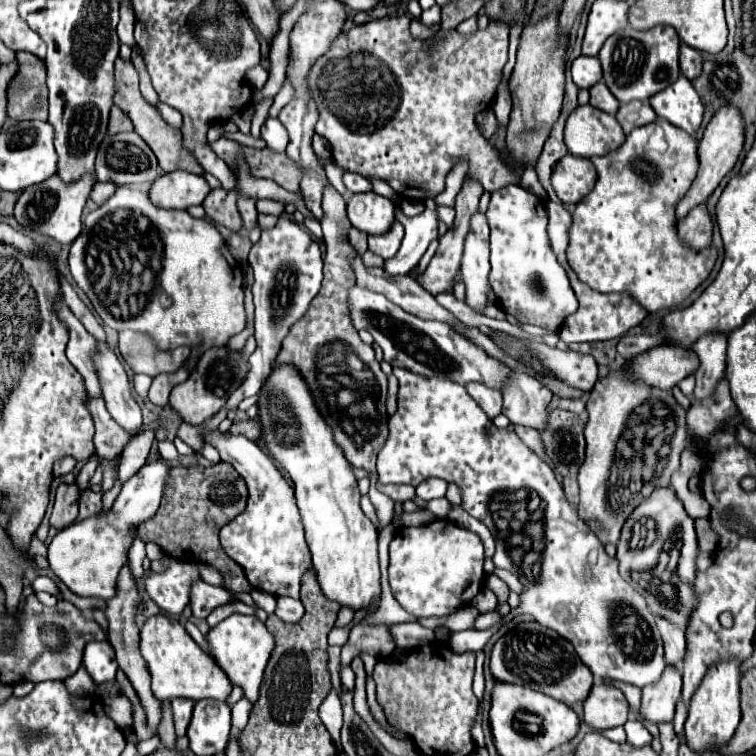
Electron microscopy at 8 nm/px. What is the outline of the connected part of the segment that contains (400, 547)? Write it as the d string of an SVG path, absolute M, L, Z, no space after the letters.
M433 520L417 528L399 528L389 544L389 584L395 600L413 616L449 616L471 604L485 584L483 544L477 534L453 524L451 520Z

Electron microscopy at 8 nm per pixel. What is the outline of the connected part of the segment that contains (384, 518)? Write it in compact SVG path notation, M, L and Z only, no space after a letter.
M377 473L370 477L369 500L375 506L375 512L379 518L379 528L385 528L393 520L393 500L375 488L377 480Z

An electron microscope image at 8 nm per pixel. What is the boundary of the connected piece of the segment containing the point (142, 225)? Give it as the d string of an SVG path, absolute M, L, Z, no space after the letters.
M117 188L117 192L105 202L105 208L97 208L95 212L91 212L85 222L83 222L83 230L81 234L75 238L75 242L71 244L71 250L69 250L69 268L71 268L71 274L77 282L77 286L89 296L93 308L97 310L97 314L101 316L101 320L121 332L121 330L135 330L135 332L141 332L141 334L149 334L153 344L157 346L157 350L175 350L179 346L191 346L191 348L197 348L201 346L201 354L213 346L223 346L229 342L231 336L239 334L243 328L245 328L245 310L243 310L243 274L241 274L241 268L235 264L235 260L231 258L225 258L225 252L223 252L223 236L221 232L217 230L217 226L205 218L193 218L187 210L161 210L157 206L153 206L147 198L145 192L139 192L139 190L133 190L133 188Z

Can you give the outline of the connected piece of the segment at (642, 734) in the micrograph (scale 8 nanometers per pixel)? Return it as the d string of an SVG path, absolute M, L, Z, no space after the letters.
M625 722L623 728L625 728L625 732L627 732L627 740L629 740L633 746L651 744L651 734L643 728L641 722Z

